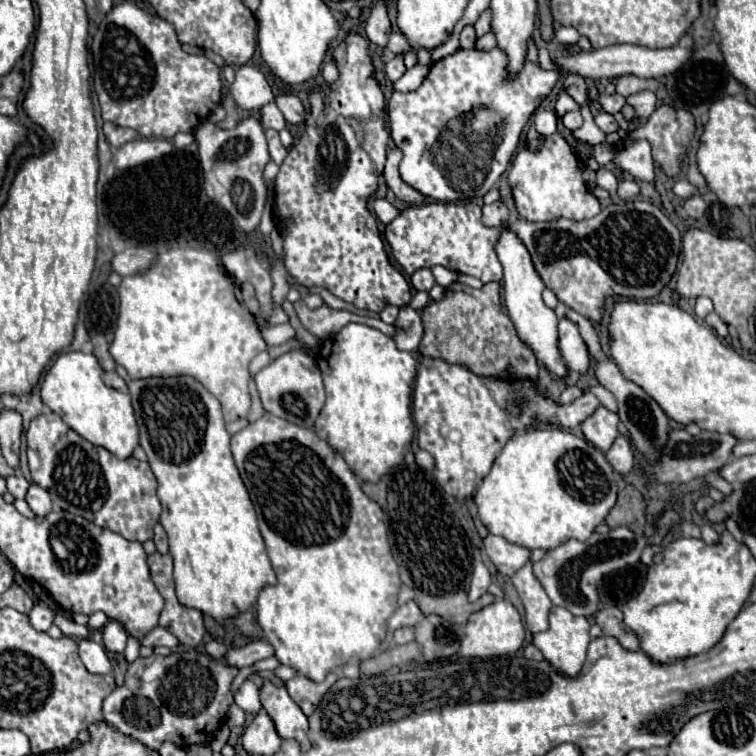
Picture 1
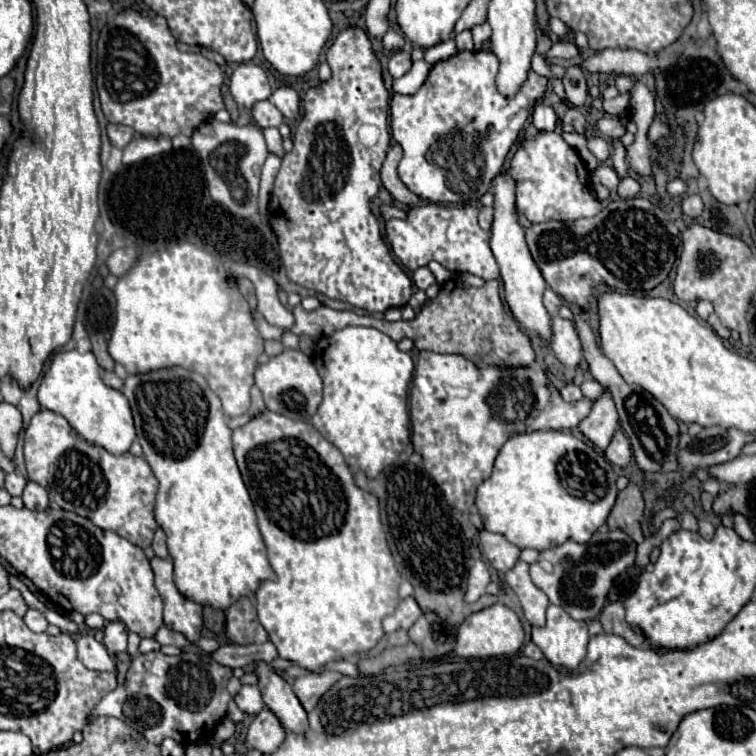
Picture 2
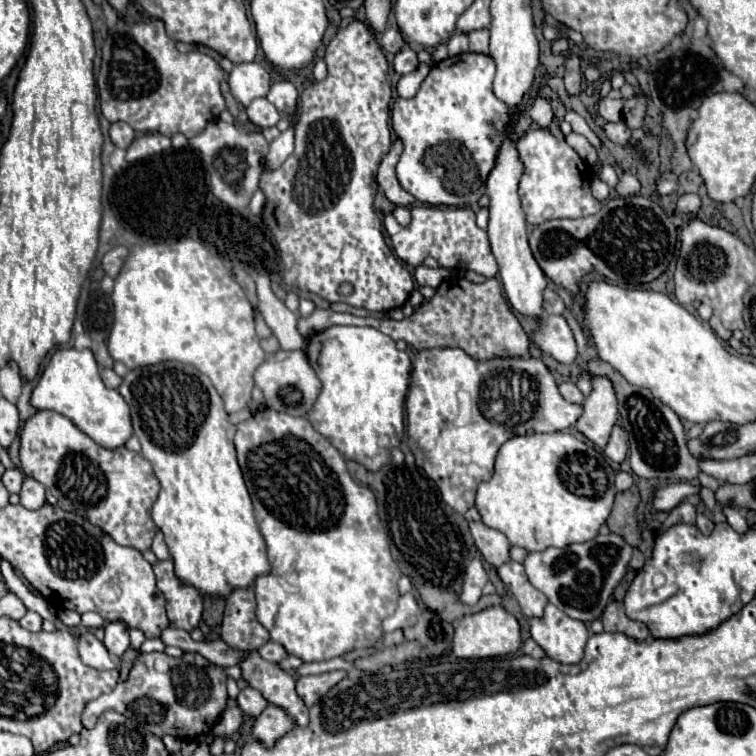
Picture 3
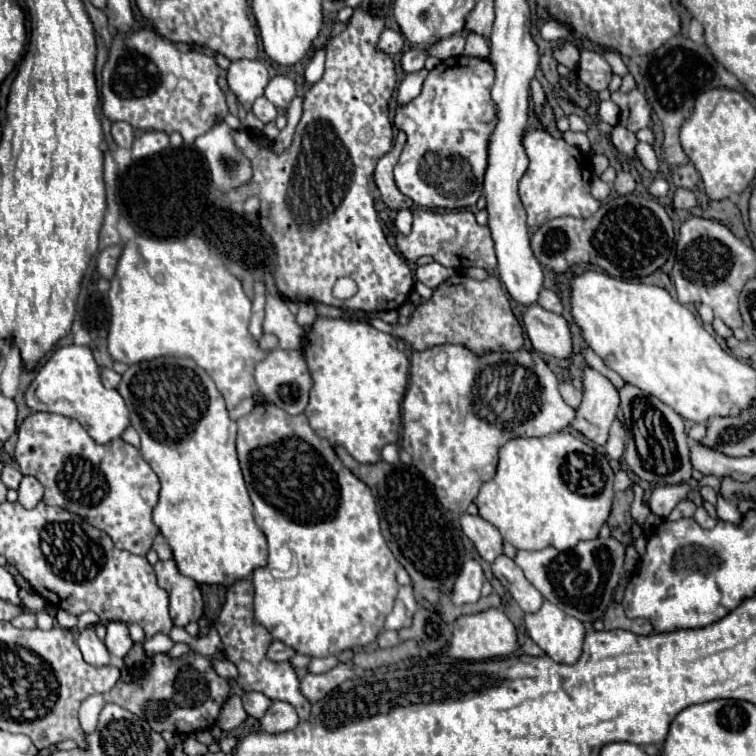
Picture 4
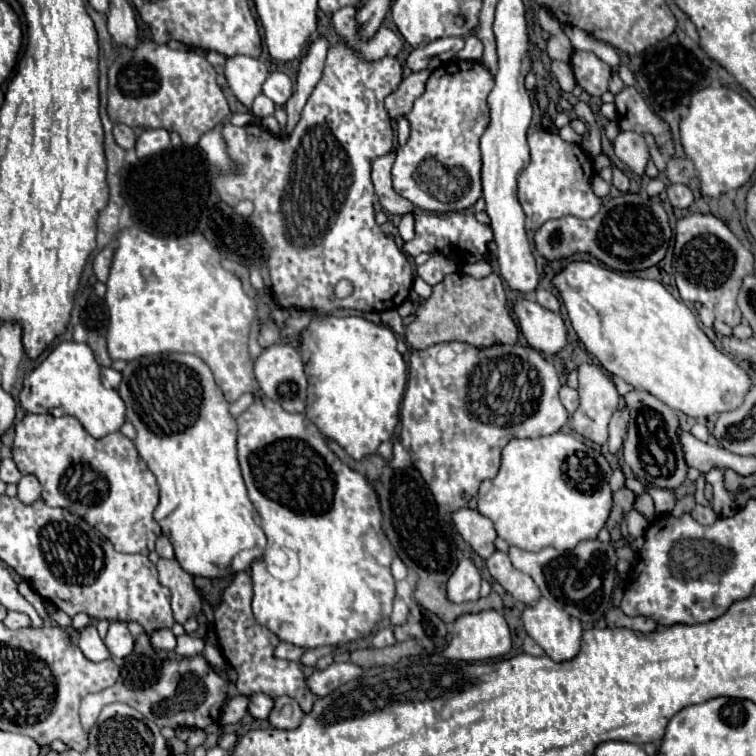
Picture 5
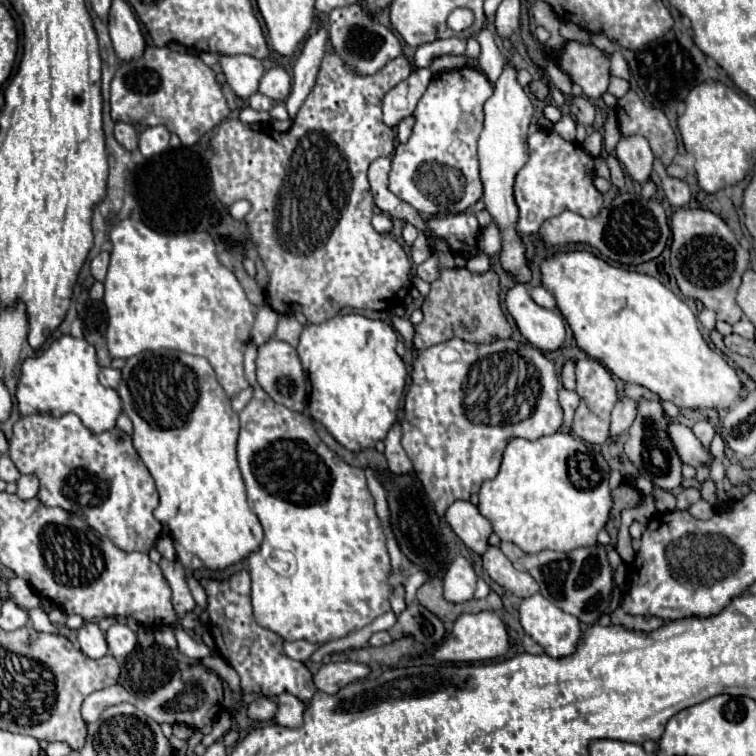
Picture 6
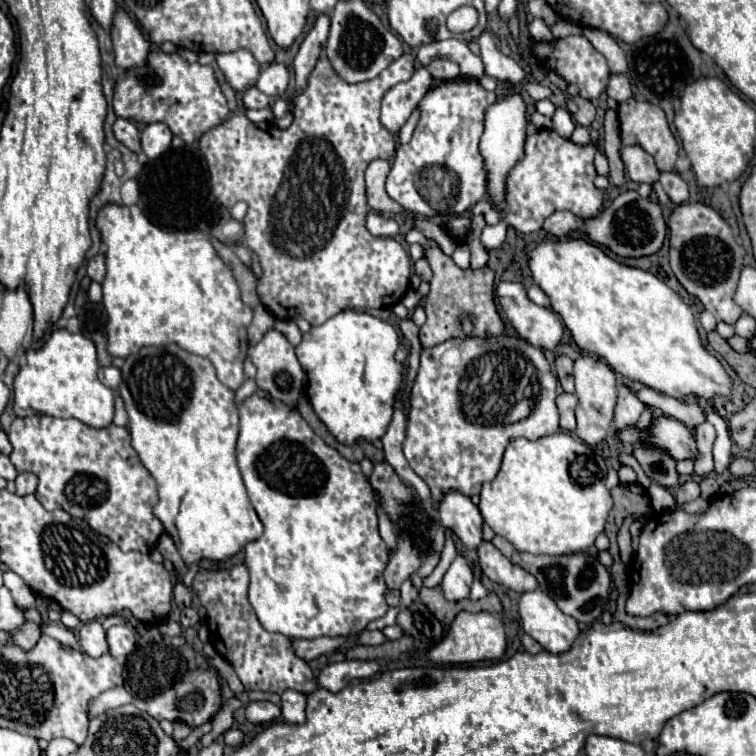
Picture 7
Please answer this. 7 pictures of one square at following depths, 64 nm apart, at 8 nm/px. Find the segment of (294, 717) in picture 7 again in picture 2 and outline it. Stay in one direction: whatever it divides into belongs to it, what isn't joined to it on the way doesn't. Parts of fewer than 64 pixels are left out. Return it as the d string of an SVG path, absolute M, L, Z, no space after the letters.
M264 708L250 724L246 744L264 754L270 754L284 742L284 738L286 738L286 730L280 718L270 708Z

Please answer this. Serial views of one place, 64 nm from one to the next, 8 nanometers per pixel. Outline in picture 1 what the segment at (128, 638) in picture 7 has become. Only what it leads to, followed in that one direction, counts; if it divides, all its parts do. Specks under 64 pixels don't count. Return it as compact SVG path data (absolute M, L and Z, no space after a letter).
M114 620L106 622L102 634L104 634L104 646L110 652L124 652L128 634L126 634L126 630L124 630L124 626L120 622L114 622Z

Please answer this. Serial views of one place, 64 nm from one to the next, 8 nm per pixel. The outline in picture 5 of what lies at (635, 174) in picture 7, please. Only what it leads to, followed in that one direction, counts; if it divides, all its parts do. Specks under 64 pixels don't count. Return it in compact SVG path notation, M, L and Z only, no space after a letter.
M620 132L618 138L614 140L614 152L636 176L646 174L650 150L648 150L648 144L646 144L642 134Z

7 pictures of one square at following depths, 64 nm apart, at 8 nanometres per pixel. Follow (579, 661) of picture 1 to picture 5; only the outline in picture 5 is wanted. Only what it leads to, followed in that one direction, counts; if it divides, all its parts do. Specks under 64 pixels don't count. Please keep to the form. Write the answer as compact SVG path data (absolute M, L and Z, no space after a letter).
M540 598L534 606L526 606L522 622L528 636L544 648L544 652L556 660L572 660L580 650L582 624L564 610Z

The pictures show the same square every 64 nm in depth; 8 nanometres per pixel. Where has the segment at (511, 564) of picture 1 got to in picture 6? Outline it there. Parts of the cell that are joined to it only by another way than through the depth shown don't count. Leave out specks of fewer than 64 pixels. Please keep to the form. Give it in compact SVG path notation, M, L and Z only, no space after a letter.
M456 500L448 506L444 514L446 522L452 526L456 536L476 554L482 554L488 546L488 536L492 532L490 522L478 512L472 502Z

